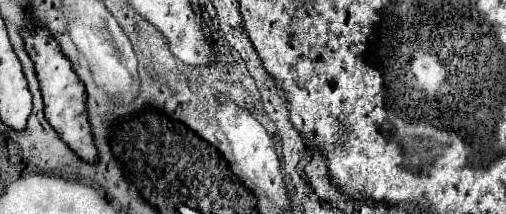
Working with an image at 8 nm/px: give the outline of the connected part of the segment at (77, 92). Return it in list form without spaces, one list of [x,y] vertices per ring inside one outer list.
[[[40,26],[28,30],[22,34],[24,36],[24,44],[28,48],[28,54],[32,56],[34,64],[36,64],[36,74],[40,76],[40,88],[42,88],[42,96],[44,96],[44,104],[46,104],[46,120],[56,128],[56,132],[62,136],[62,140],[86,162],[94,162],[96,160],[96,148],[92,142],[92,134],[90,134],[90,126],[86,120],[86,92],[84,92],[84,84],[78,80],[78,76],[74,74],[70,62],[62,56],[58,44],[48,36],[48,32]]]

